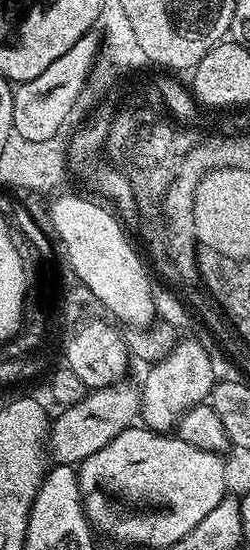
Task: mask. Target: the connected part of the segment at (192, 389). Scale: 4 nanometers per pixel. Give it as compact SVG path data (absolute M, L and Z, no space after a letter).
M180 337L169 356L148 369L151 371L141 385L142 425L148 430L167 432L178 423L186 410L204 405L210 399L211 389L217 381L212 359L212 352L207 351L197 339Z

